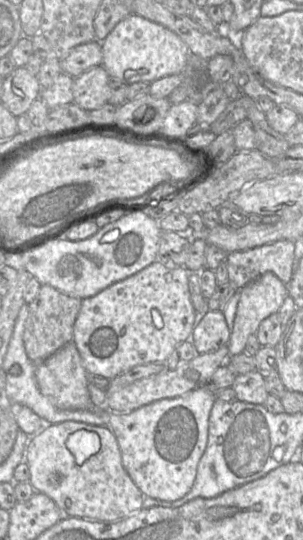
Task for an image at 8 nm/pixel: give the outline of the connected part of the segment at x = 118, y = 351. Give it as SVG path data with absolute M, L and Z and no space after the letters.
M155 260L137 273L83 299L72 341L87 373L111 380L138 365L164 363L179 344L189 340L196 311L191 302L188 276L189 272L183 266L167 267Z

